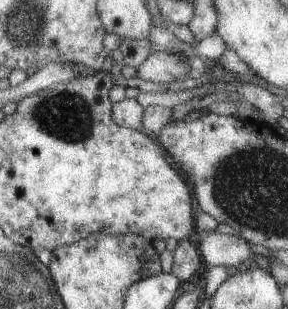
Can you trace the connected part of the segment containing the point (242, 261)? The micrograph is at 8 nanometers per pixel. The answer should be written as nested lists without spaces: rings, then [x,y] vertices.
[[[215,231],[194,233],[199,252],[206,265],[235,266],[243,268],[253,263],[253,252],[250,243],[238,235],[225,235]]]

